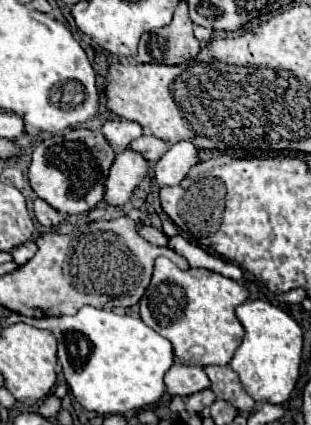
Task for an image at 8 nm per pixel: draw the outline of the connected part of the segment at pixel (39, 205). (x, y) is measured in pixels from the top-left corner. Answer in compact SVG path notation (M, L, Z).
M36 198L36 200L34 200L34 214L36 214L36 218L38 218L38 222L40 222L42 226L50 226L50 228L58 226L58 224L66 218L66 214L58 212L56 208L52 208L52 206L50 206L46 200L42 200L42 198Z

